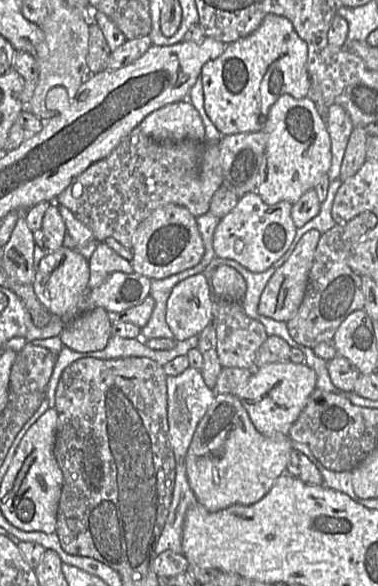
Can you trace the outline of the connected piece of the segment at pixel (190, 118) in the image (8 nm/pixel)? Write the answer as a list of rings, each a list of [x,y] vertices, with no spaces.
[[[187,97],[153,111],[139,127],[145,135],[160,143],[206,141],[202,118]]]

